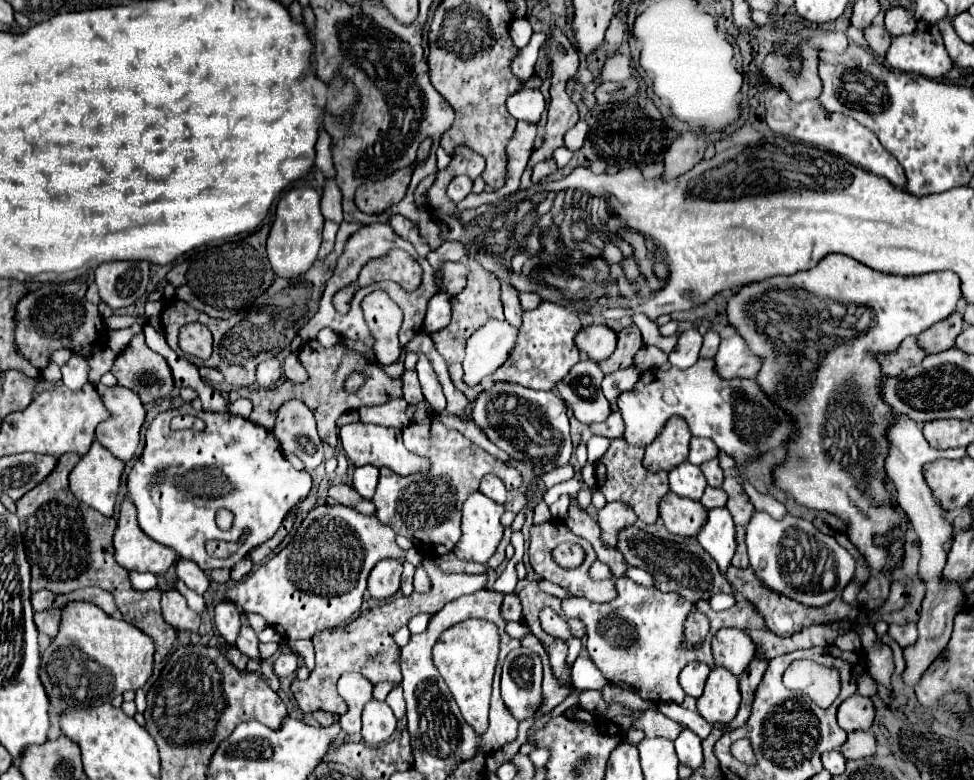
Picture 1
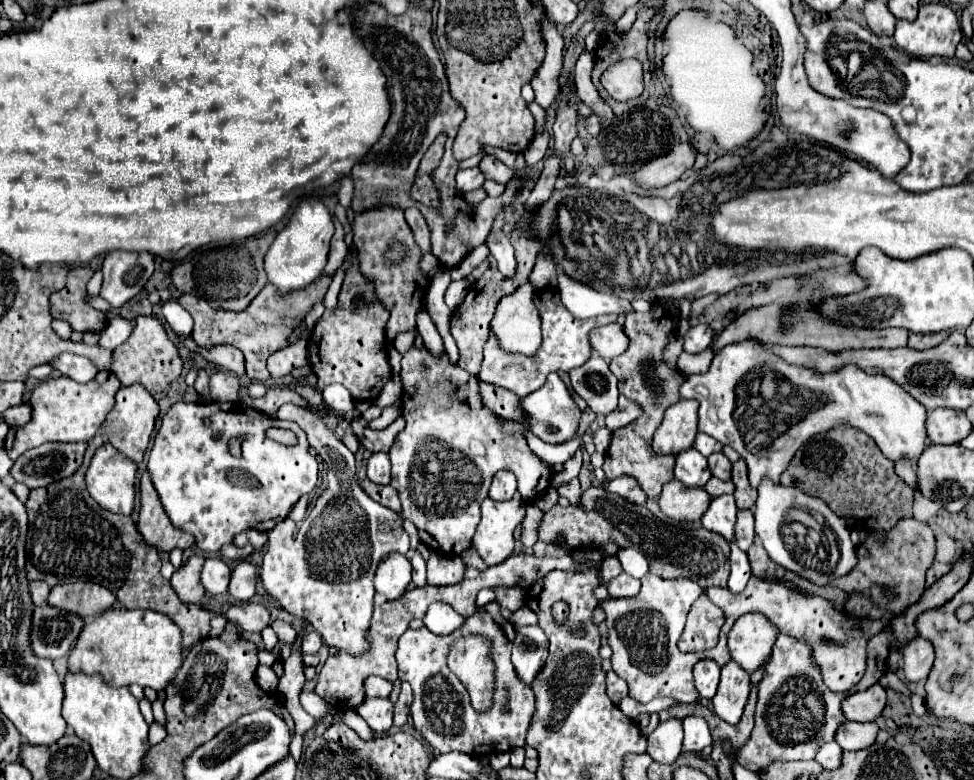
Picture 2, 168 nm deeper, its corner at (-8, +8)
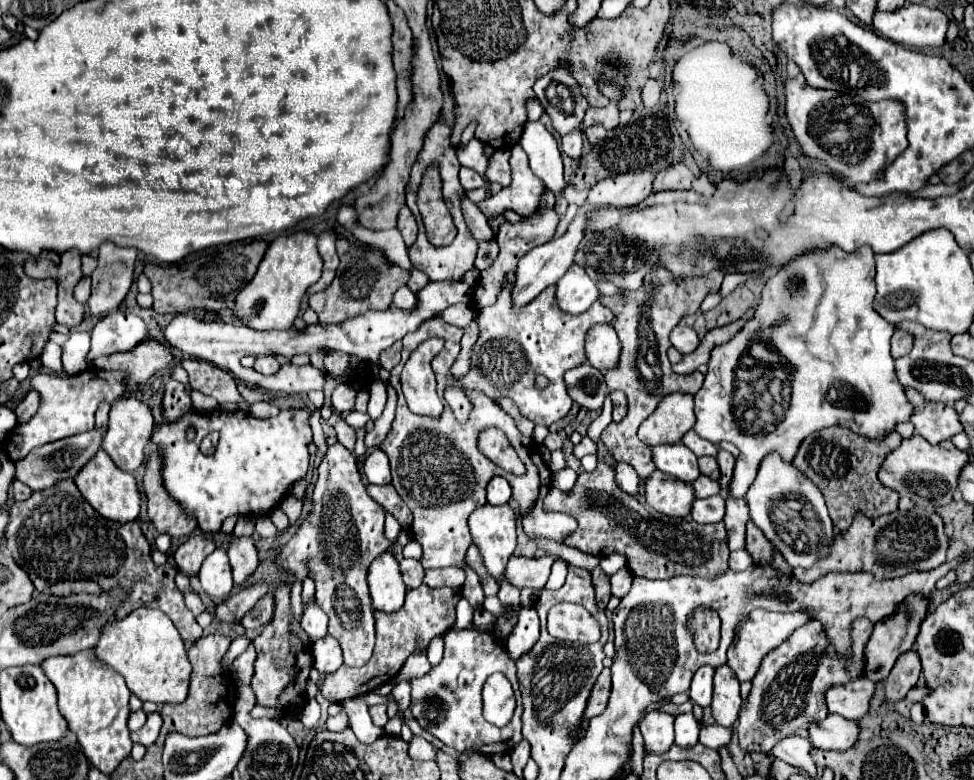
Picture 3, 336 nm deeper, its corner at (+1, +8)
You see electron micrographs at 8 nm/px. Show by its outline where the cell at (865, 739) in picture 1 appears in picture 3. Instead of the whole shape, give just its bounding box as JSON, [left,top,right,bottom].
[809,714,859,750]

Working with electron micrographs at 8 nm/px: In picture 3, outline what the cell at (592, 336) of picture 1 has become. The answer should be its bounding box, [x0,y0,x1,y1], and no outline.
[585,324,621,372]

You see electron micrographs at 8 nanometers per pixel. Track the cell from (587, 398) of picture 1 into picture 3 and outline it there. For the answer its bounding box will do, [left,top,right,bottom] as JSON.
[565,364,607,410]

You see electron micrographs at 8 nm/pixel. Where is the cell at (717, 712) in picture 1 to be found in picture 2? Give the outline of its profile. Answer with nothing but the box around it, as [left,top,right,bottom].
[712,660,750,724]

